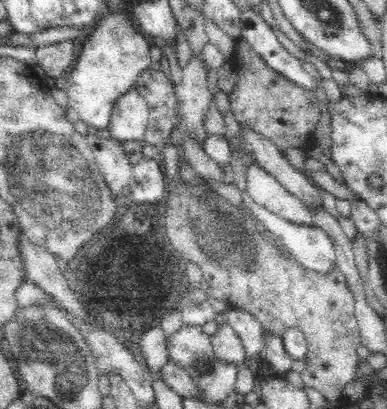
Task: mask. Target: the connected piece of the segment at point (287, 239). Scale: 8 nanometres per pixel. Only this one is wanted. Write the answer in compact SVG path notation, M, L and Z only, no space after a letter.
M246 190L242 192L243 205L246 211L250 211L254 218L258 220L268 231L282 240L282 243L288 249L290 256L296 263L304 269L312 270L318 275L328 275L335 270L335 252L331 238L319 226L300 226L299 224L289 224L287 220L276 217L276 214L268 213L266 209L256 205L250 199Z

